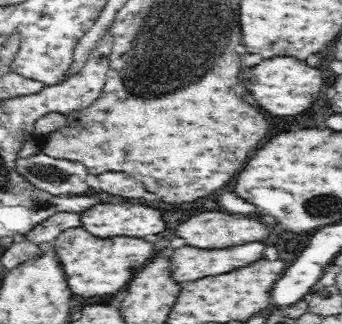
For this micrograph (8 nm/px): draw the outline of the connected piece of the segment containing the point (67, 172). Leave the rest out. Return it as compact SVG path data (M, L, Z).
M43 152L16 159L16 170L27 180L30 181L37 189L46 191L54 196L63 194L81 195L88 190L86 177L89 175L84 163L74 162L71 160L55 159L45 155Z

